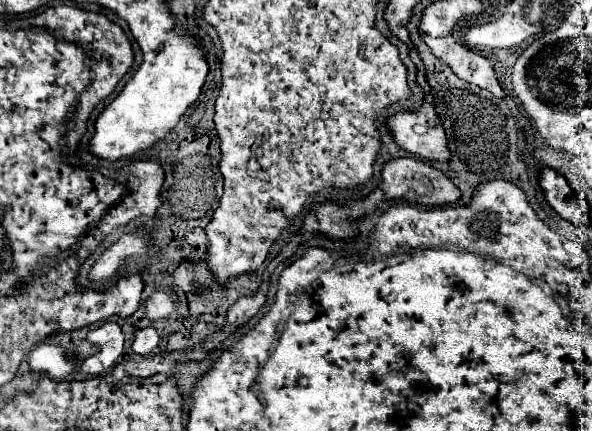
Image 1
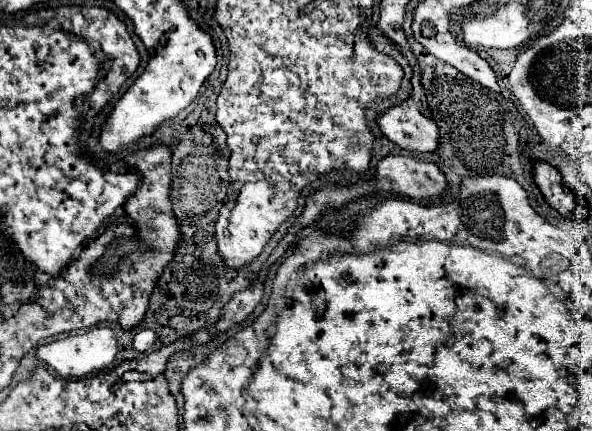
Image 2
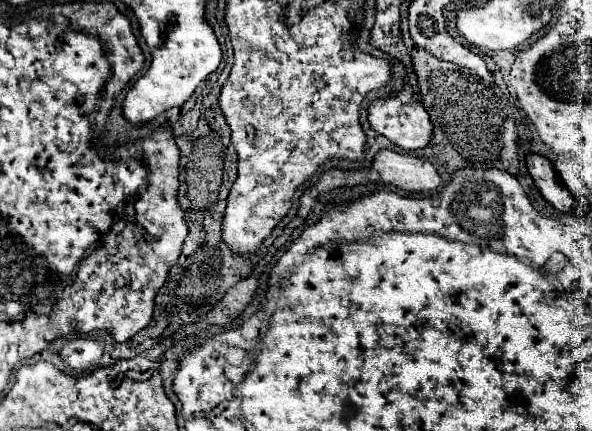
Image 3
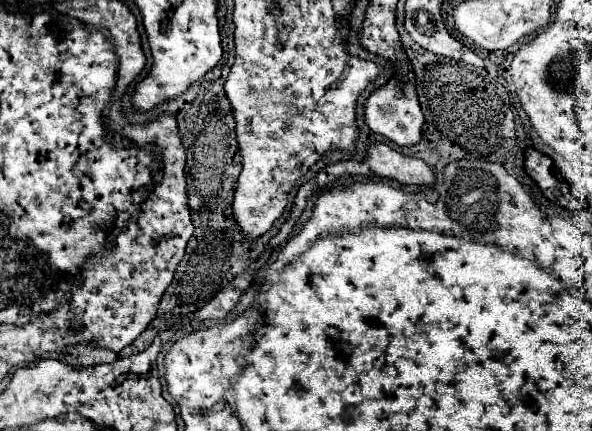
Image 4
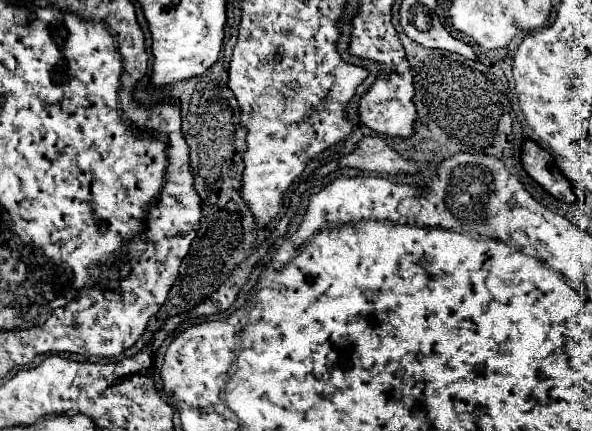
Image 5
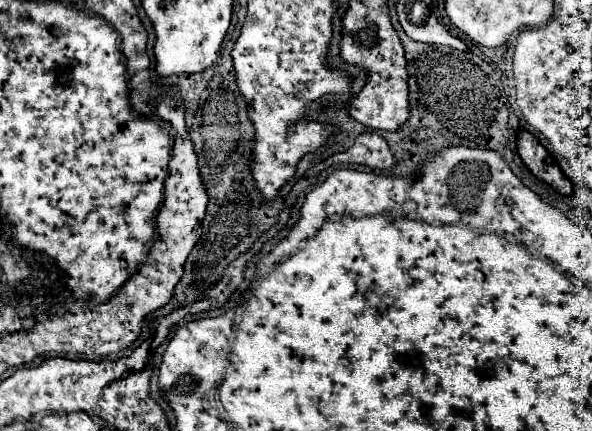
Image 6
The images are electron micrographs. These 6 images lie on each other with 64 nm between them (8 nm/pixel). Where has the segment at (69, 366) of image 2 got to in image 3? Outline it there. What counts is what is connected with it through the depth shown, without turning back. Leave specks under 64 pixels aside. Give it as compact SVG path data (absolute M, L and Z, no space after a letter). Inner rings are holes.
M84 338L84 340L64 342L60 358L62 358L62 362L66 362L72 368L86 368L90 364L98 364L102 354L104 354L104 350L98 340Z

